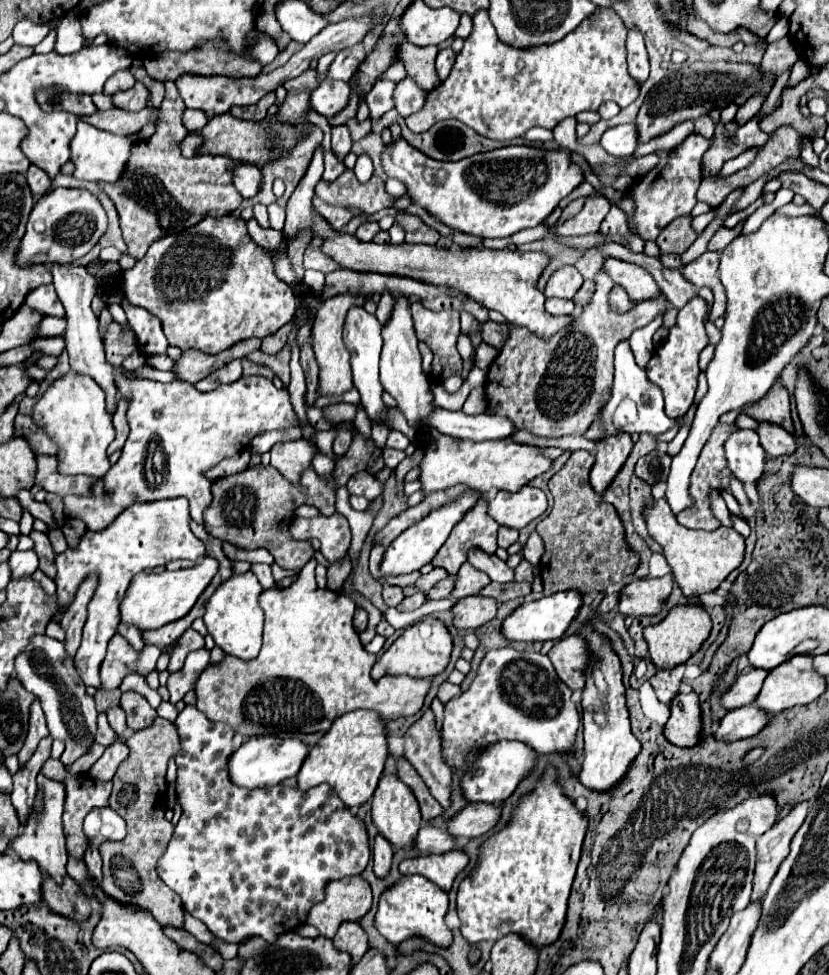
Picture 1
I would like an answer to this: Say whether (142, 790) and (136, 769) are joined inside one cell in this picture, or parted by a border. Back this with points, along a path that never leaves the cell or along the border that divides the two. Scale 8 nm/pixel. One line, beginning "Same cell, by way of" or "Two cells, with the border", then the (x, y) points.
Same cell, by way of (141, 780)

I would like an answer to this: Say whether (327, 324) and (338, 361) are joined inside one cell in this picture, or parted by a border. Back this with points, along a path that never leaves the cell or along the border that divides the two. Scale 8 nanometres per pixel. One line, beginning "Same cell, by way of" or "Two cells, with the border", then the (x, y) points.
Same cell, by way of (330, 343)

